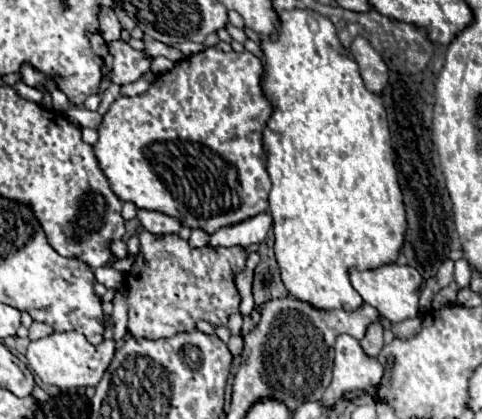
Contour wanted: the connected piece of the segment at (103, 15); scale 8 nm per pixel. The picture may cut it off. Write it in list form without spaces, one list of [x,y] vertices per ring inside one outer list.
[[[101,6],[101,12],[99,12],[99,24],[101,24],[101,36],[105,42],[115,42],[121,38],[121,24],[115,16],[115,12],[111,8],[105,8]]]

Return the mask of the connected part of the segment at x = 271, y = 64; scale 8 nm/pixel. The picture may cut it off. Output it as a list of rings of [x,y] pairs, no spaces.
[[[283,10],[279,14],[279,28],[277,28],[277,38],[263,38],[261,42],[261,60],[263,60],[263,94],[273,106],[273,114],[263,130],[263,146],[267,152],[267,172],[271,176],[273,188],[269,194],[269,206],[271,206],[271,216],[273,216],[273,232],[275,232],[275,256],[281,272],[281,280],[289,294],[297,300],[307,300],[315,308],[329,310],[329,308],[343,308],[343,310],[355,310],[361,306],[361,296],[357,296],[355,288],[349,282],[347,270],[349,268],[377,268],[383,264],[391,264],[399,258],[401,246],[403,246],[403,236],[405,236],[405,208],[403,208],[403,196],[399,190],[397,169],[395,168],[396,154],[392,147],[389,126],[387,126],[387,114],[383,110],[383,100],[381,96],[373,94],[371,90],[365,88],[365,82],[359,74],[357,62],[343,52],[343,46],[335,34],[335,26],[327,16],[321,16],[315,10]]]

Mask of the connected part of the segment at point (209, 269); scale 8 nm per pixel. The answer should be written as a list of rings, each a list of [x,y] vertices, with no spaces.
[[[139,232],[139,254],[127,274],[129,332],[135,338],[169,338],[177,332],[195,328],[197,320],[225,326],[229,314],[237,312],[239,296],[233,286],[233,274],[245,268],[247,254],[241,246],[211,250],[209,246],[191,248],[177,234],[155,238]]]

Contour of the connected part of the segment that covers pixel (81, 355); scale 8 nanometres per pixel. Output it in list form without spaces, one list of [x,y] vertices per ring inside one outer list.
[[[53,332],[47,338],[35,340],[27,348],[27,360],[31,370],[45,382],[53,384],[62,392],[76,389],[77,386],[97,386],[103,372],[107,370],[111,358],[115,352],[115,342],[113,340],[103,340],[101,344],[91,344],[87,338],[79,332],[63,332],[57,334]]]

